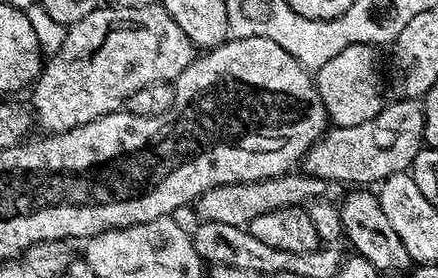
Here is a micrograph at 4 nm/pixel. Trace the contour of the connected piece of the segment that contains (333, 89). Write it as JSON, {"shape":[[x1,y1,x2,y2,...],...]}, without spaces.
{"shape":[[356,43,318,66,313,77,315,89,332,126,353,127,357,123,365,123,365,119,373,119,373,115,383,110,385,69,379,66,379,57,375,53,378,52,372,46]]}

